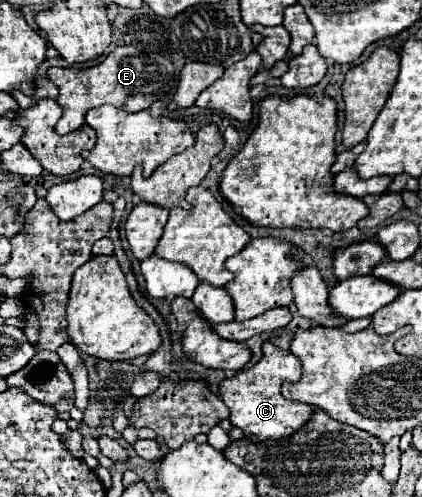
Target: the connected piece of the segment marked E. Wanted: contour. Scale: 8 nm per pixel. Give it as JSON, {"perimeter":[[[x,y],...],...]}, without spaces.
{"perimeter":[[[117,46],[107,58],[91,68],[49,68],[47,76],[59,88],[57,104],[63,108],[63,116],[55,126],[57,134],[69,134],[85,122],[85,112],[103,104],[119,106],[127,112],[139,112],[149,108],[163,94],[177,86],[177,76],[171,60],[155,52],[141,52],[135,46]]]}

